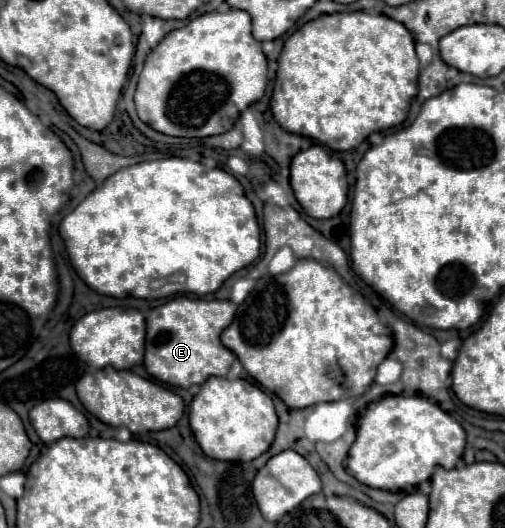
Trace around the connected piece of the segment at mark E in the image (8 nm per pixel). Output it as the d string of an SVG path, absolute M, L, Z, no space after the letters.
M176 296L166 304L152 308L146 318L146 372L164 384L180 388L202 384L210 376L226 376L234 354L222 346L220 334L234 318L234 312L236 304L230 300L202 300L188 296Z

